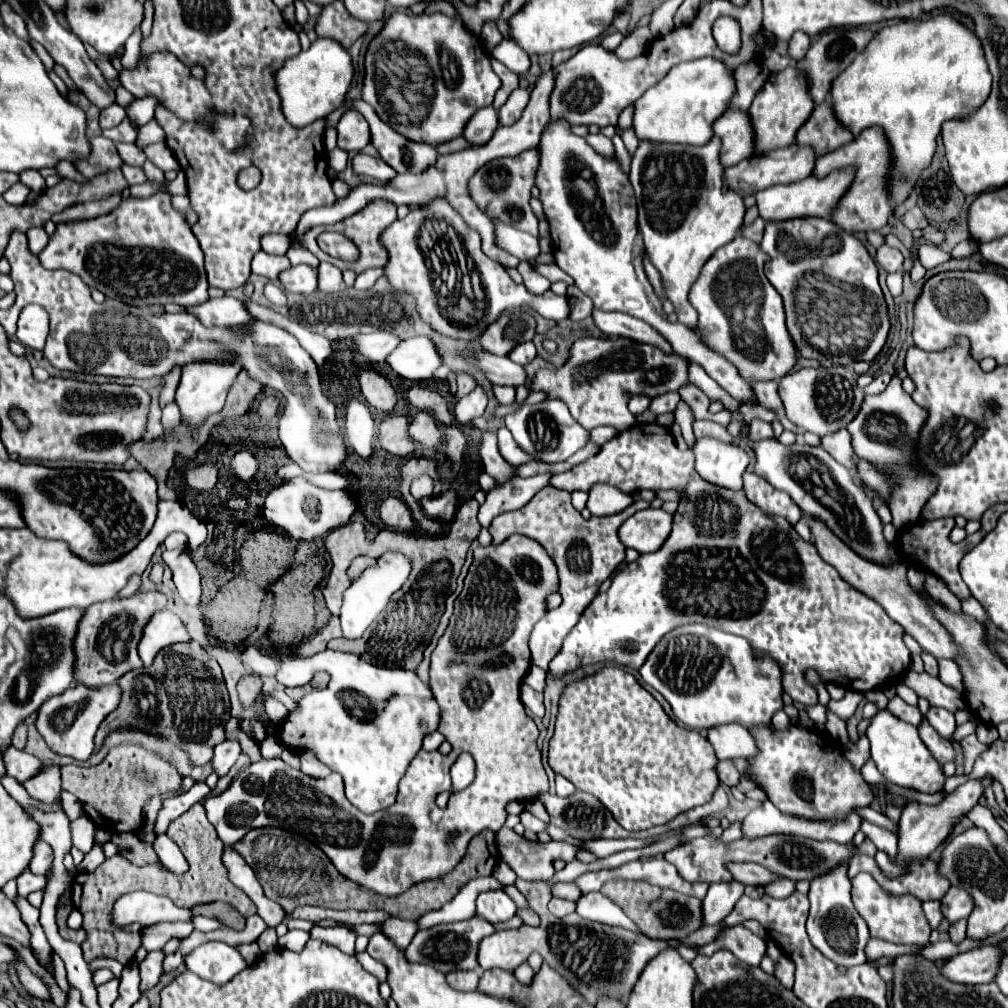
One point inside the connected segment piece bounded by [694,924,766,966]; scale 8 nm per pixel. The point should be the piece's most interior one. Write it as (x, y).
(749, 948)

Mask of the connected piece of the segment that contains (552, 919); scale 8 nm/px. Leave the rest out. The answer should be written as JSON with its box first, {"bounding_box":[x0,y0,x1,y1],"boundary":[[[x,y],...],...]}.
{"bounding_box":[478,878,668,1006],"boundary":[[[518,878],[514,886],[528,898],[528,904],[538,912],[540,924],[494,932],[492,936],[484,938],[480,942],[478,952],[478,964],[482,970],[502,968],[514,972],[520,964],[528,960],[532,952],[538,952],[544,958],[544,962],[552,970],[562,974],[566,982],[578,994],[582,994],[590,1006],[596,1006],[602,996],[626,1002],[644,966],[668,948],[668,942],[662,938],[650,938],[646,934],[638,934],[634,930],[620,926],[604,926],[598,922],[584,920],[578,914],[570,914],[566,918],[552,916],[546,908],[548,898],[552,898],[550,886],[546,886],[544,882],[524,882]]]}

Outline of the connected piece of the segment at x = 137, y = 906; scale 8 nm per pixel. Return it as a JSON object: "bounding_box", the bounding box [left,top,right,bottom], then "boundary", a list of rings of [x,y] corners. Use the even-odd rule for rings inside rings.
{"bounding_box":[110,892,194,928],"boundary":[[[130,892],[122,896],[122,902],[114,904],[110,918],[116,928],[124,928],[134,922],[148,926],[158,922],[192,922],[194,914],[174,906],[168,898],[146,892]]]}

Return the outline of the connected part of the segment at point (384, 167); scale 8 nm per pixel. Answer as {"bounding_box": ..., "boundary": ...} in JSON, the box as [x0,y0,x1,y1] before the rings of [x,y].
{"bounding_box":[352,154,396,182],"boundary":[[[356,154],[352,158],[352,168],[354,168],[354,174],[366,174],[380,182],[386,182],[396,176],[396,172],[392,168],[388,168],[388,164],[384,164],[384,160],[372,158],[368,154]]]}

